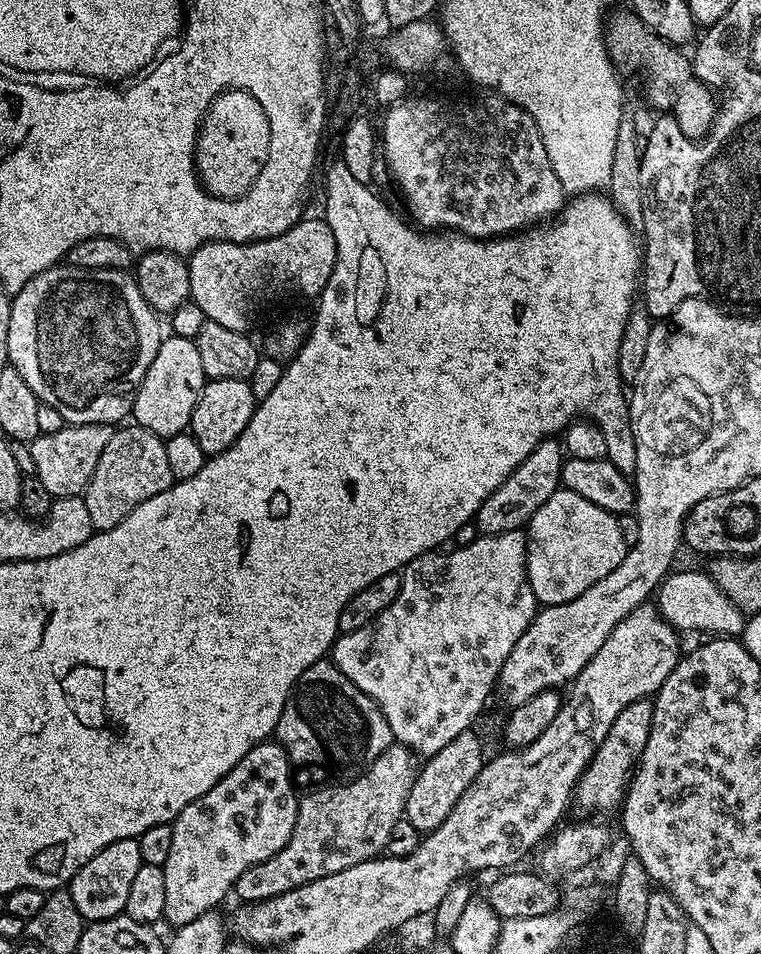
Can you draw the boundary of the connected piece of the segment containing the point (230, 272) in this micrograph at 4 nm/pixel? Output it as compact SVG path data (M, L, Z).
M301 218L274 238L257 240L250 244L232 242L204 243L192 252L187 259L190 276L190 298L199 306L205 319L217 322L218 325L235 332L247 331L250 318L256 306L268 296L280 294L302 294L319 297L326 282L333 274L334 262L337 261L337 243L334 230L322 218L307 220Z

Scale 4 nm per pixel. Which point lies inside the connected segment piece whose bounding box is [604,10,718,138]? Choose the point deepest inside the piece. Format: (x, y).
(672, 87)

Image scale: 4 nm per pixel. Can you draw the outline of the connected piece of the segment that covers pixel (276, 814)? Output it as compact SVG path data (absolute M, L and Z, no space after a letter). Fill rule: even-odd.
M256 744L234 770L176 815L171 823L174 842L170 858L162 865L166 874L164 920L172 923L173 929L213 911L216 896L226 899L250 866L266 862L290 842L298 803L298 792L292 789L292 771L281 744Z

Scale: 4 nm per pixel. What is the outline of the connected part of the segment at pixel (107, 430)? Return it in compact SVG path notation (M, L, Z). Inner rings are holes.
M68 424L58 430L58 434L41 432L28 444L34 458L36 479L46 486L53 498L80 496L88 489L98 458L102 458L102 450L106 450L106 442L110 442L113 431L111 424Z

